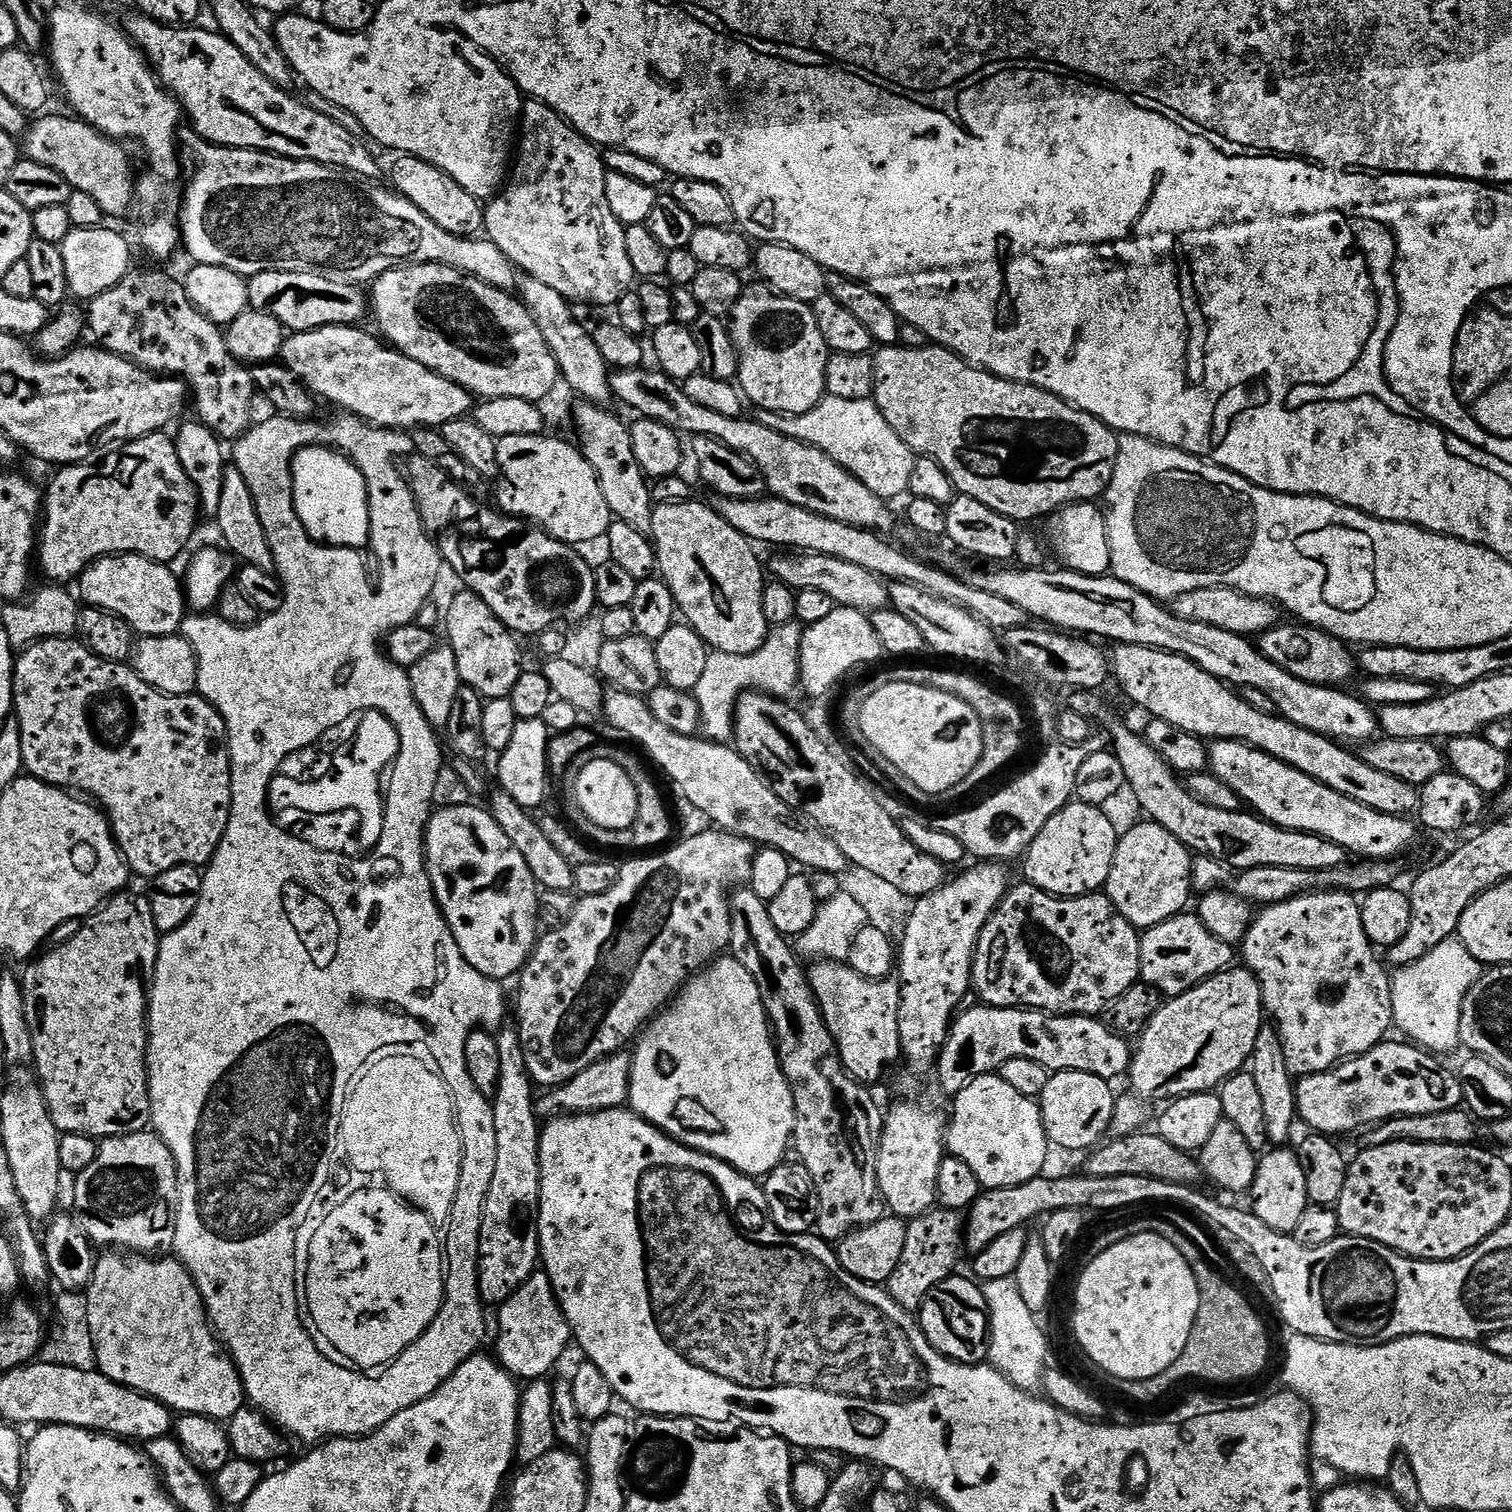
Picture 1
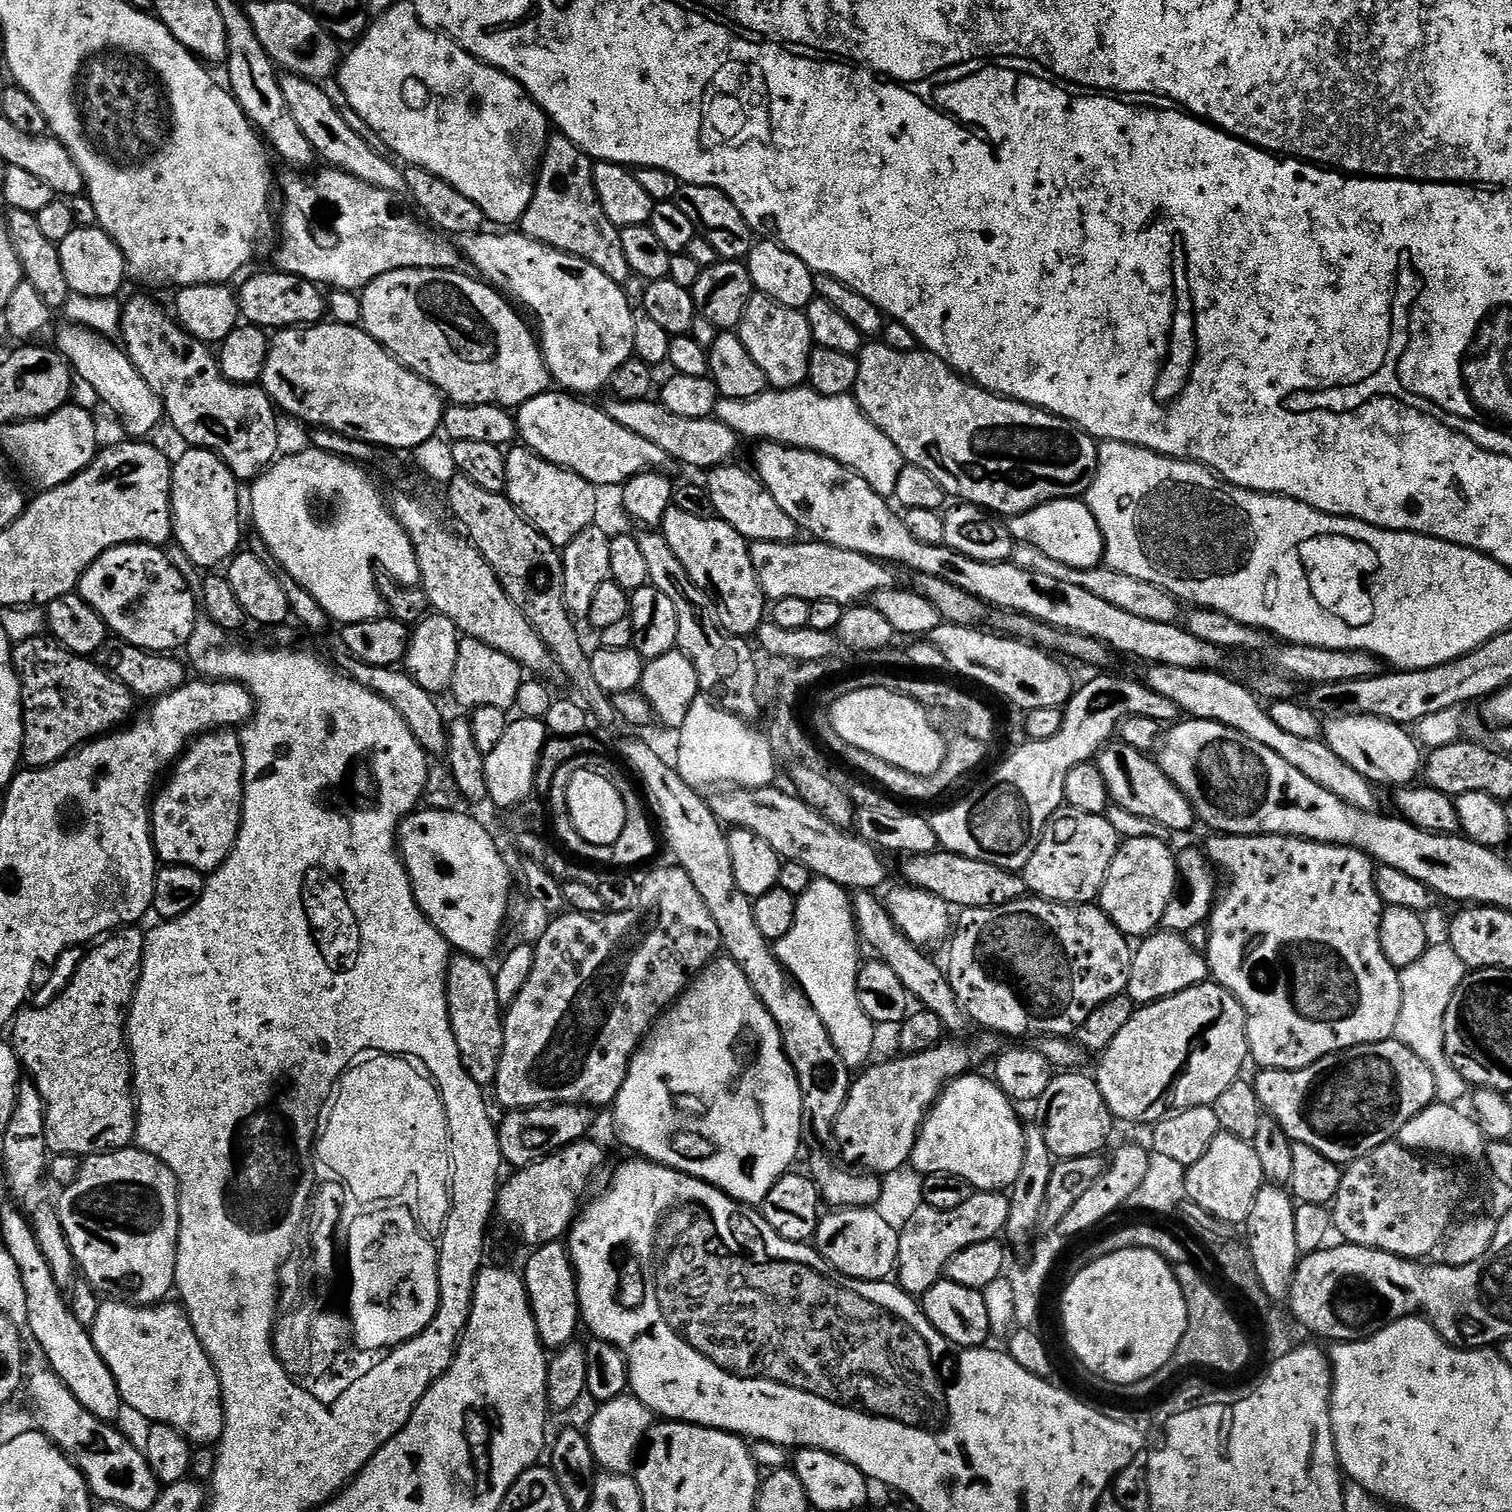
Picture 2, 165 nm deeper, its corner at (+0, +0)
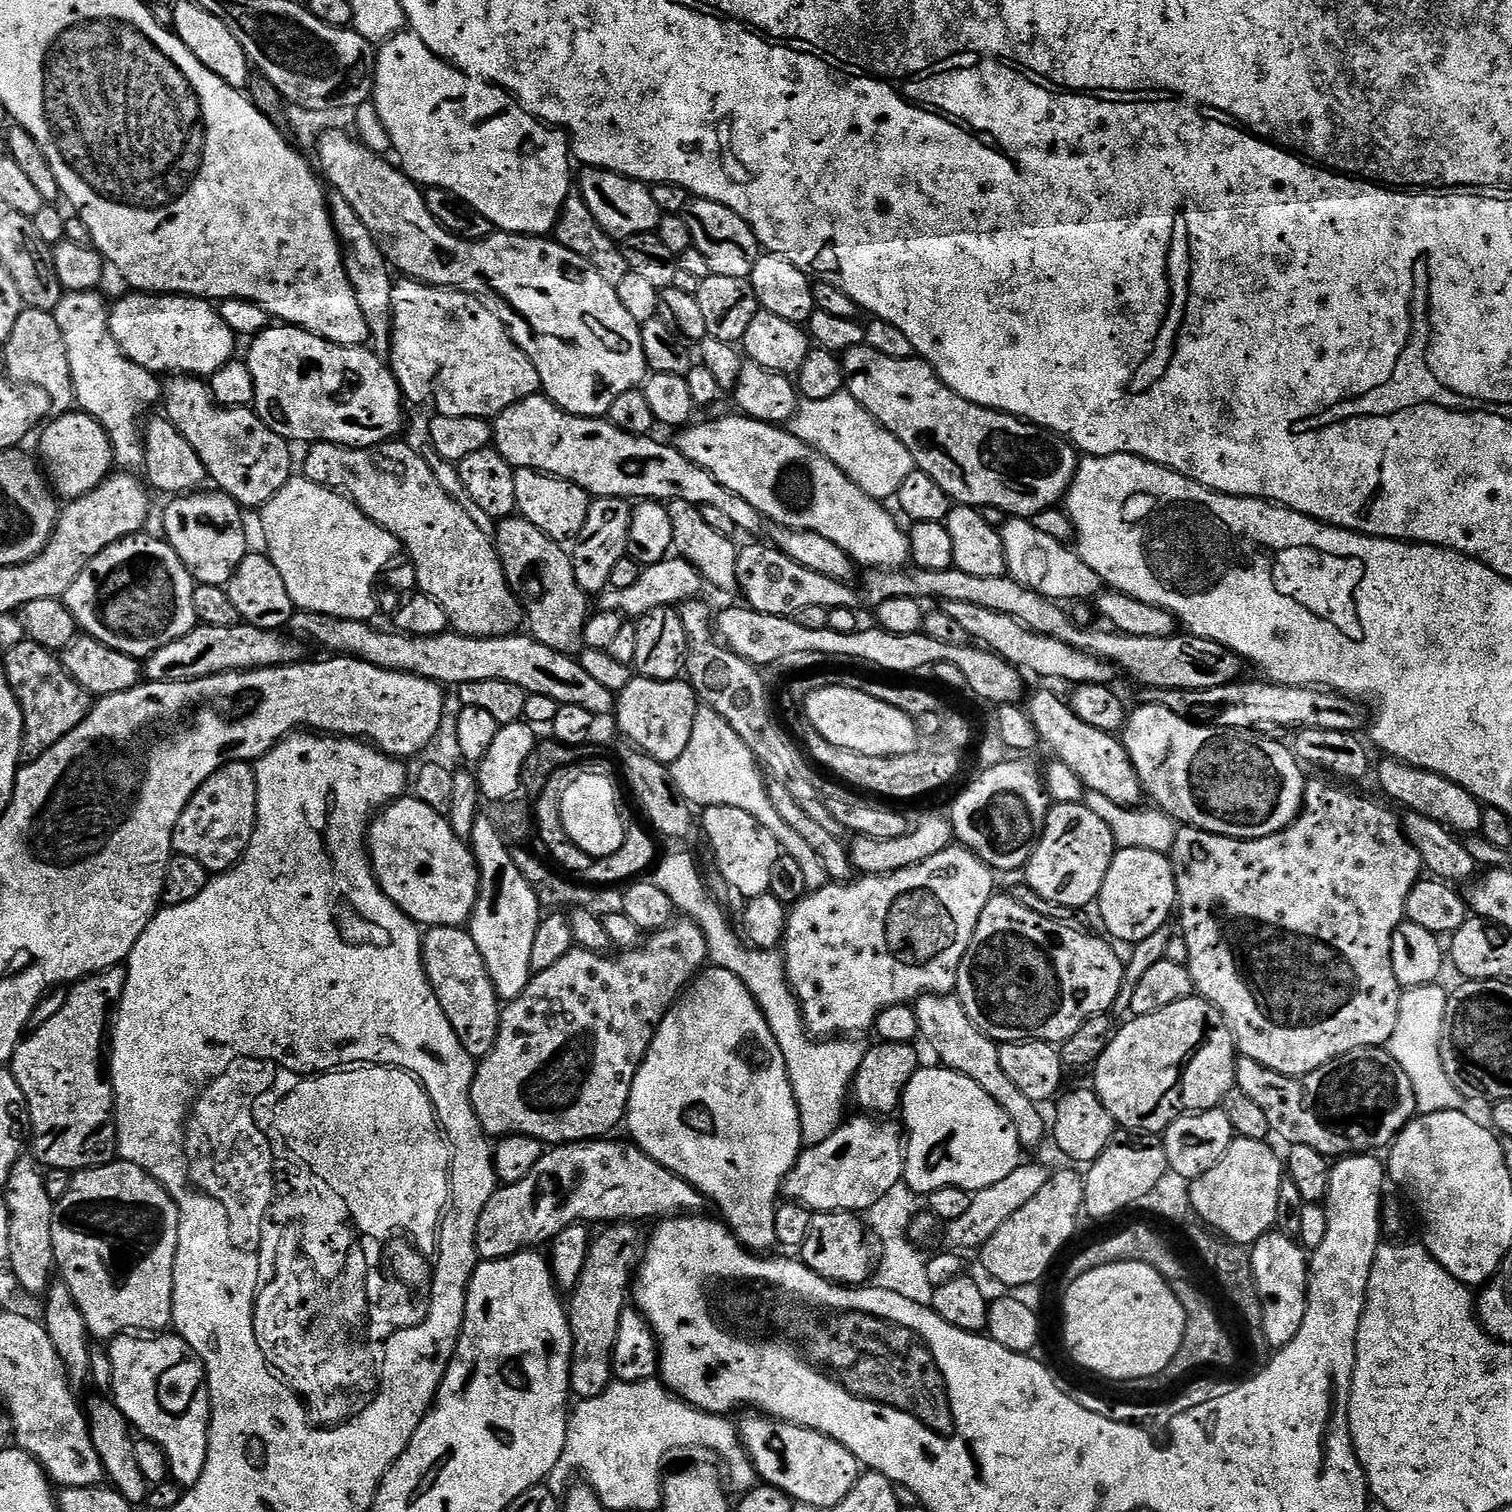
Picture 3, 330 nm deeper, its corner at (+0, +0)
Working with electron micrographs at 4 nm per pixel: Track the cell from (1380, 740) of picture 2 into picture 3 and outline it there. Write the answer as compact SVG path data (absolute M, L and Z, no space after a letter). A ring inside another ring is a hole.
M1381 759L1380 784L1392 800L1405 804L1405 809L1422 814L1438 822L1449 832L1457 834L1476 834L1481 831L1482 805L1465 788L1442 778L1433 772L1404 764L1401 760Z

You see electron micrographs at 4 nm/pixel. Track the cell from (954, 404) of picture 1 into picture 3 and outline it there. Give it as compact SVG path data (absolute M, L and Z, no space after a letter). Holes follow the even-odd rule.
M861 346L859 348L851 348L848 352L843 353L842 367L844 369L844 388L846 391L878 423L886 430L890 430L890 434L894 434L894 438L898 438L898 442L902 442L902 446L906 446L906 450L910 450L913 465L919 471L925 472L930 478L934 478L934 482L938 482L938 486L942 486L942 490L946 490L946 494L952 497L957 505L975 506L977 509L997 507L998 510L1012 518L1035 518L1040 512L1055 509L1067 495L1068 488L1076 476L1078 452L1064 437L1057 436L1055 432L1047 432L1047 430L1038 427L1036 424L1028 423L1027 420L1021 420L1019 416L1010 416L1007 412L996 412L993 408L983 408L966 398L962 398L957 392L950 390L950 386L946 386L941 382L934 368L919 358L895 360L892 357L887 357L886 354L879 353L878 350Z

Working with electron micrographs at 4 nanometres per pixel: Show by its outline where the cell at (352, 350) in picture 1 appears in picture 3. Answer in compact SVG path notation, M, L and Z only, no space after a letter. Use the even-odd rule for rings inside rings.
M269 326L264 331L257 334L251 341L246 355L246 363L250 374L254 378L254 411L259 416L261 422L270 426L274 434L278 434L284 440L295 442L295 440L308 440L307 442L323 442L325 444L343 444L345 448L374 448L378 444L391 441L400 432L400 427L404 424L404 408L402 403L402 393L400 384L393 376L391 367L384 364L379 355L368 346L349 346L346 344L335 344L321 336L310 334L305 328L293 328L291 326Z

